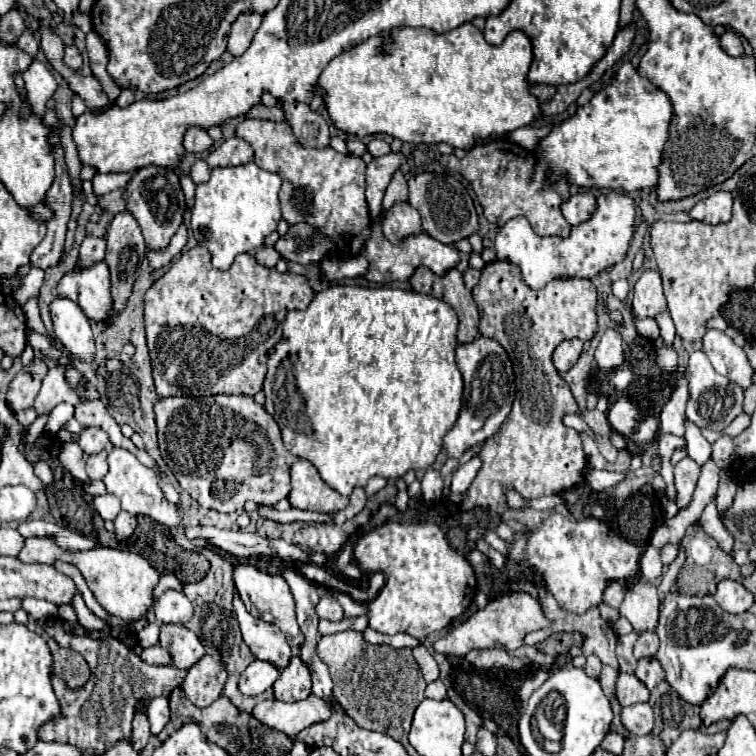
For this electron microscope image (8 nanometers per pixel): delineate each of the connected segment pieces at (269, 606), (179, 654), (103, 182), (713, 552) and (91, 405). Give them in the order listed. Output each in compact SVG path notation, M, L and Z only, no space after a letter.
M240 564L240 566L234 568L234 584L236 584L236 590L238 590L240 598L242 598L244 604L246 604L246 610L248 610L252 616L262 618L262 620L278 626L278 628L284 632L284 636L286 636L290 648L294 650L294 654L298 654L300 644L302 644L302 640L304 640L304 634L302 634L300 628L298 628L296 612L294 612L296 604L294 604L294 596L292 596L292 592L290 592L290 586L286 584L286 580L284 580L282 576L278 576L278 574L260 572L258 568L254 568L254 566L250 566L250 564Z
M162 624L158 644L170 652L172 664L182 670L188 670L206 654L200 638L180 624Z
M136 170L126 172L126 174L96 174L94 176L94 192L96 192L96 196L108 194L108 192L118 190L118 188L124 188L134 174L136 174Z
M692 524L684 538L682 538L682 546L686 548L686 562L678 572L676 578L676 590L682 592L684 596L704 596L704 594L712 594L716 584L724 578L732 578L732 580L740 580L740 566L734 562L734 558L730 554L726 554L718 542L714 538L710 538L708 534L704 534L702 526Z
M94 400L94 402L86 402L86 404L80 404L76 408L76 420L82 424L82 426L98 426L102 428L109 436L110 442L119 448L124 448L130 451L135 456L138 456L140 462L144 462L146 466L154 466L154 460L146 454L146 450L137 448L130 438L124 438L122 436L121 427L116 424L116 420L108 414L106 406L100 402L100 400Z

